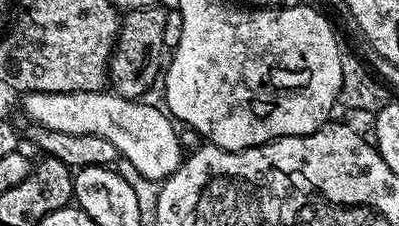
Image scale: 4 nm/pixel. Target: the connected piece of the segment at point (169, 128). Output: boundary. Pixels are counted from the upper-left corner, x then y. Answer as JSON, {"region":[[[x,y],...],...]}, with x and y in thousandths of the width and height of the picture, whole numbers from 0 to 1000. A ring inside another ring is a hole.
{"region":[[[75,403],[60,425],[63,491],[83,522],[80,540],[120,580],[178,588],[180,597],[246,597],[278,642],[288,642],[296,690],[316,704],[363,792],[411,801],[434,774],[459,717],[454,686],[454,615],[444,602],[446,566],[436,531],[404,473],[381,473],[358,447],[313,438],[306,420],[258,403],[190,403],[188,412],[108,412]]]}

